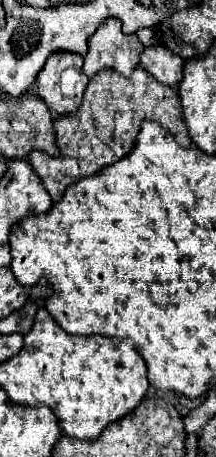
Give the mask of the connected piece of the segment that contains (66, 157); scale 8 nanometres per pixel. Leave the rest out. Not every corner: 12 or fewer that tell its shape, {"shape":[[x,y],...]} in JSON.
{"shape":[[101,70],[53,122],[61,156],[29,162],[51,194],[125,158],[143,120],[179,146],[175,88],[147,70]]}

